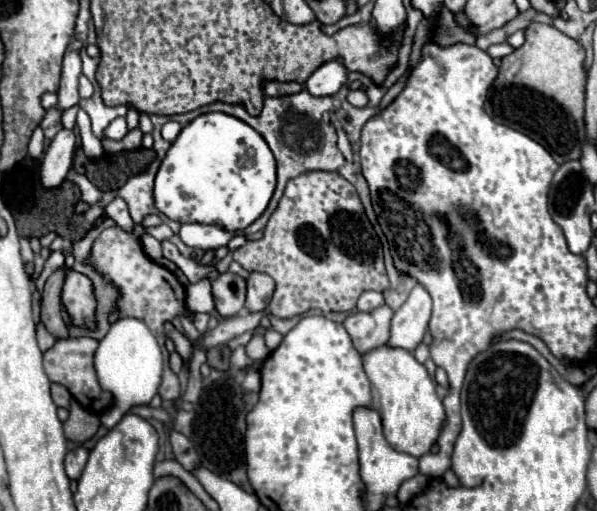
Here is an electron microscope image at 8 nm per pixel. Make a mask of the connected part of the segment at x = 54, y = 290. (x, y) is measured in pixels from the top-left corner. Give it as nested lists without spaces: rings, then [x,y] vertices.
[[[65,266],[57,268],[45,282],[43,304],[41,304],[41,322],[55,338],[67,338],[67,326],[61,318],[61,288],[65,280]]]

